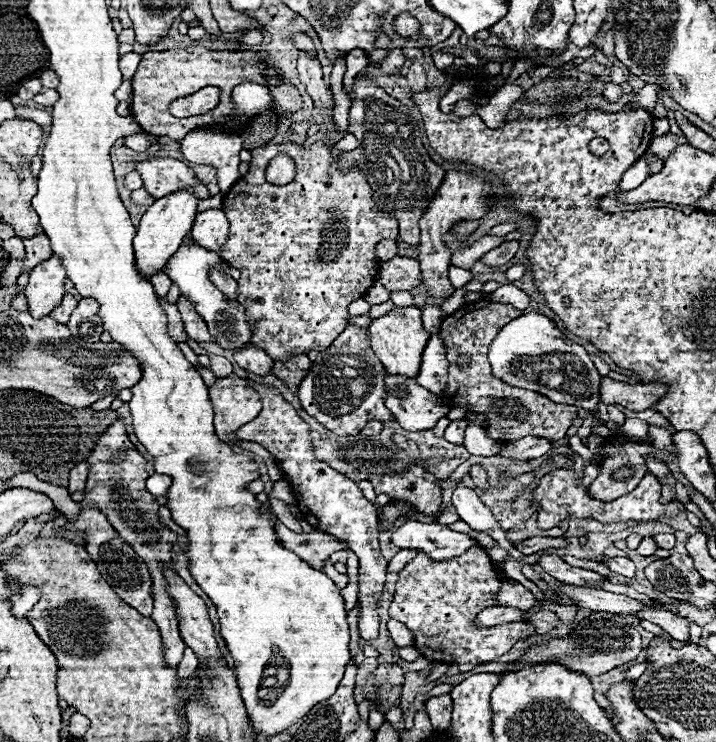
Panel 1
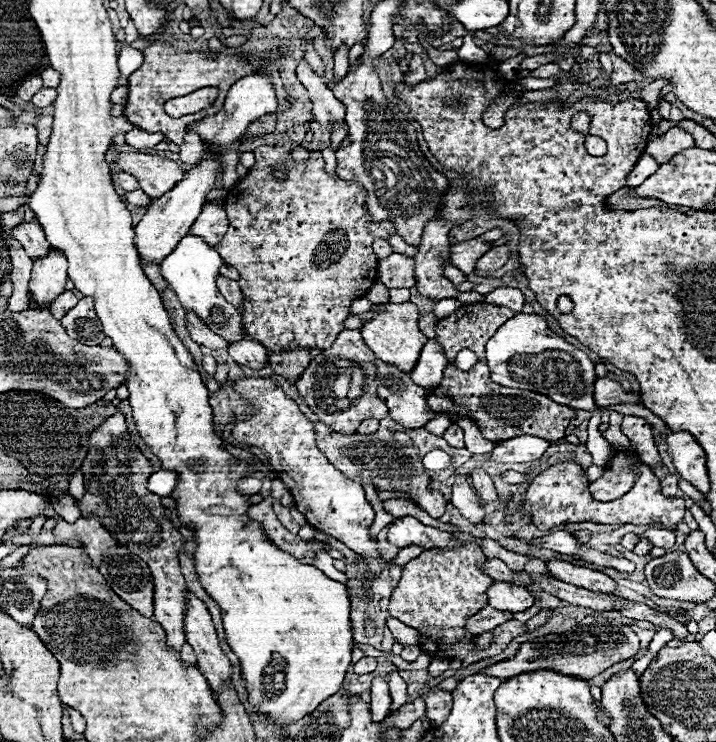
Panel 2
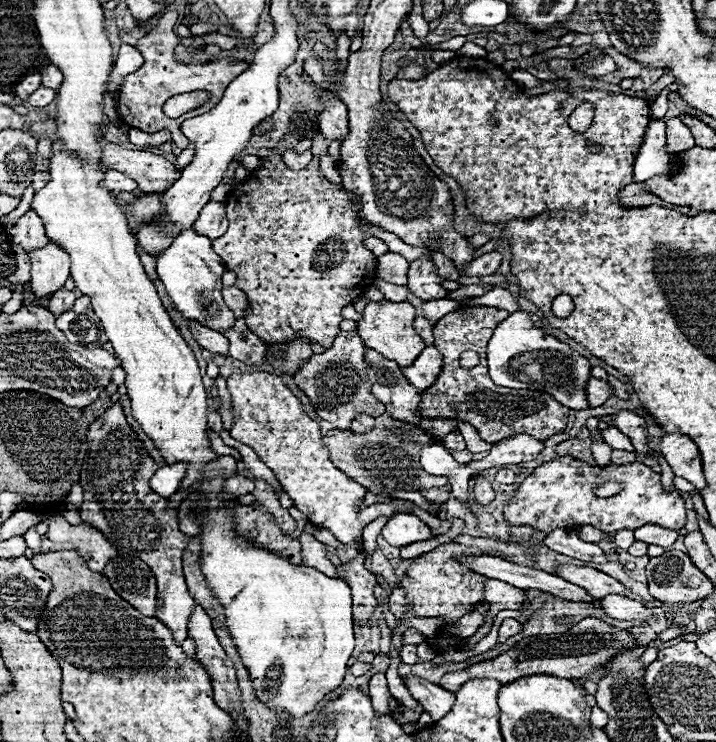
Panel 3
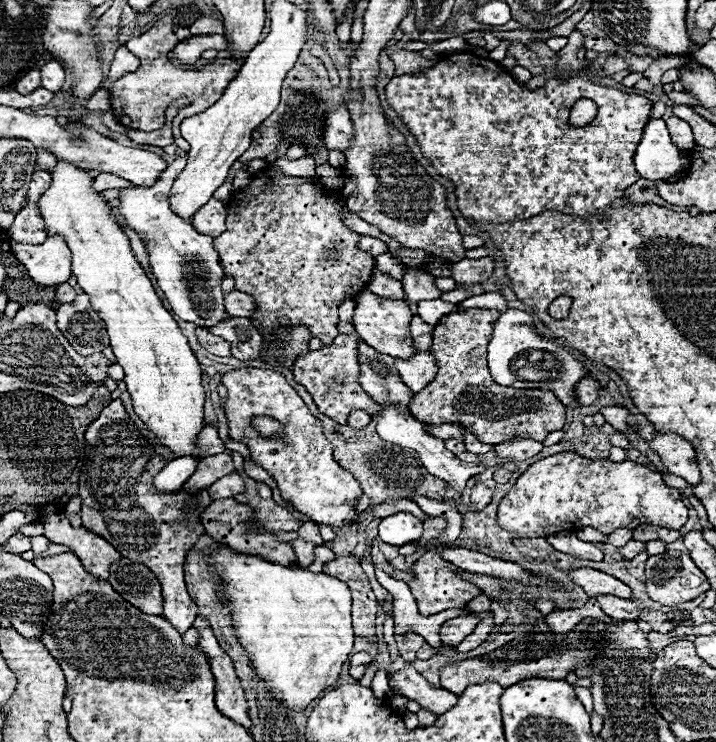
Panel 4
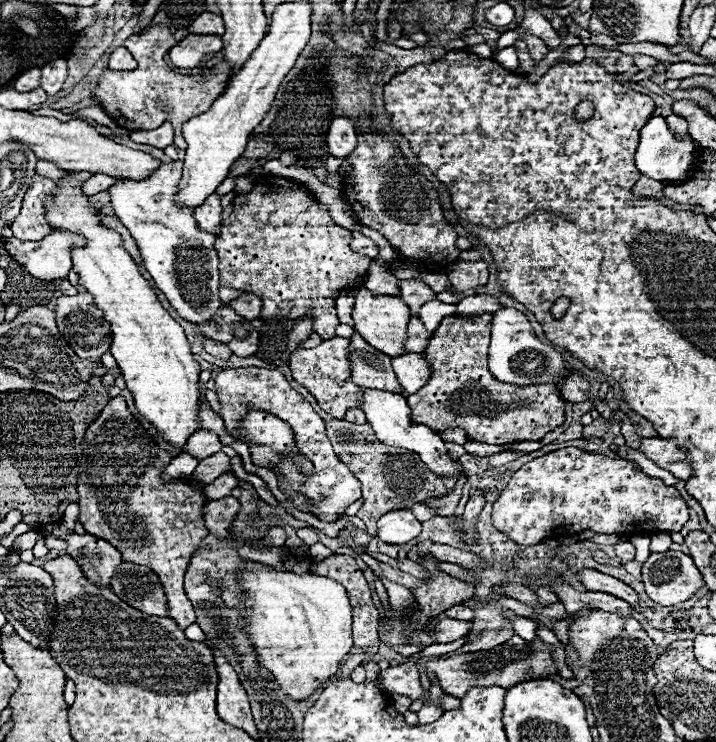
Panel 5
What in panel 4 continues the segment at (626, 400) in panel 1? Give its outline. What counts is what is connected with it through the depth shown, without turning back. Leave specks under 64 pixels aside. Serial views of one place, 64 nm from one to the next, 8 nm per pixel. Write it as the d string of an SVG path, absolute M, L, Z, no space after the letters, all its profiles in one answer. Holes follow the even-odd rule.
M582 378L576 384L574 396L580 404L588 406L588 404L594 404L598 400L598 392L600 392L600 388L598 388L598 382L594 378Z

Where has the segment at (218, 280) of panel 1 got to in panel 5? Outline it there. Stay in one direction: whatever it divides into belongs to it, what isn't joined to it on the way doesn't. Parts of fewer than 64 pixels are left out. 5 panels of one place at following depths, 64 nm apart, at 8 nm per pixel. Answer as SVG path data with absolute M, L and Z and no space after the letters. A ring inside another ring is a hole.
M244 292L238 300L232 300L230 306L232 306L238 314L242 314L244 318L258 320L258 318L260 318L260 312L262 312L262 304L260 304L260 302L262 302L262 300L260 300L258 296Z

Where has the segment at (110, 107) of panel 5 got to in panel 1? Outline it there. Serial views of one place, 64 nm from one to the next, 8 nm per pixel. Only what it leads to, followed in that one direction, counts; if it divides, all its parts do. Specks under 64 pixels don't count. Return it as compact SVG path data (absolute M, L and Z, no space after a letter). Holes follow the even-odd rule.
M188 46L188 48L172 48L172 50L150 50L142 54L142 62L132 78L132 118L142 126L144 132L156 134L156 136L168 136L176 142L180 142L190 130L204 128L210 124L222 124L232 110L230 102L230 90L246 80L260 82L270 88L272 98L274 98L274 108L270 114L282 116L282 114L292 114L300 110L302 98L298 90L292 84L278 84L272 80L274 68L268 66L258 54L254 52L224 52L224 50L210 50L204 46ZM204 86L218 86L220 88L220 102L214 110L200 114L198 118L174 118L168 112L168 104L176 98L190 96L198 92Z

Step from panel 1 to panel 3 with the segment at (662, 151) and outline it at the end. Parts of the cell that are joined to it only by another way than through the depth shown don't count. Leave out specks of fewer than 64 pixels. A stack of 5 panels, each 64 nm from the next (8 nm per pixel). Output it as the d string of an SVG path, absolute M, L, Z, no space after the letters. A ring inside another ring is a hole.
M670 118L666 122L667 149L670 152L684 152L694 148L694 138L690 129L684 126L678 118Z

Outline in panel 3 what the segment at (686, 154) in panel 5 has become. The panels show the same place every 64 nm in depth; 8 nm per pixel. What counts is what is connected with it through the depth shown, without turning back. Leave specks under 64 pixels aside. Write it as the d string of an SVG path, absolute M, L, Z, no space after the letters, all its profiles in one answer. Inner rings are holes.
M650 120L638 158L634 160L634 178L636 182L646 182L658 174L670 174L674 168L678 168L678 162L676 154L666 150L666 124Z

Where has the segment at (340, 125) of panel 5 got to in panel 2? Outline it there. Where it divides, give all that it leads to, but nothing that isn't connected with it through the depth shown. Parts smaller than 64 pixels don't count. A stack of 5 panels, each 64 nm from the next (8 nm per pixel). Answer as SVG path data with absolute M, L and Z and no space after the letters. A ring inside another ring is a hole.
M304 60L298 64L298 78L306 86L306 90L310 92L310 98L314 102L312 112L316 116L316 122L326 128L334 128L334 126L344 124L346 106L326 88L326 84L312 72L312 68Z

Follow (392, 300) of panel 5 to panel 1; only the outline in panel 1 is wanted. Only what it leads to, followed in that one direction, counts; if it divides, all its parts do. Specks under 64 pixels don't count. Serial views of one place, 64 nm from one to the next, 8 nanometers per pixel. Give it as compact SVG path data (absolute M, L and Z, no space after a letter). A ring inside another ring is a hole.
M416 306L392 308L388 314L372 320L372 324L366 328L366 332L368 332L374 354L388 368L390 374L402 374L408 378L416 378L420 360L422 360L422 350L430 338L430 334L422 328L420 308L416 308Z

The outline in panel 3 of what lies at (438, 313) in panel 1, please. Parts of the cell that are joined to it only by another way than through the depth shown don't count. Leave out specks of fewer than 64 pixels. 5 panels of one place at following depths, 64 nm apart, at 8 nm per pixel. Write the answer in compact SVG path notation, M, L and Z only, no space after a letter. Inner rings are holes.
M418 316L418 318L414 320L414 330L418 332L418 336L422 336L422 340L424 340L424 344L426 344L426 346L430 346L430 344L434 342L432 328L434 328L434 326L432 326L426 318L422 318L422 316Z

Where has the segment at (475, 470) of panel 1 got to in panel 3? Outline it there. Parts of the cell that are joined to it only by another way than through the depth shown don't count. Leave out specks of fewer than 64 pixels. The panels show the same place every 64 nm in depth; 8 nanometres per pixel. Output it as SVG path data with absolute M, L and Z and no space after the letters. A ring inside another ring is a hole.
M476 476L474 478L474 500L480 504L480 506L486 506L494 500L494 490L490 486L490 482L482 476Z

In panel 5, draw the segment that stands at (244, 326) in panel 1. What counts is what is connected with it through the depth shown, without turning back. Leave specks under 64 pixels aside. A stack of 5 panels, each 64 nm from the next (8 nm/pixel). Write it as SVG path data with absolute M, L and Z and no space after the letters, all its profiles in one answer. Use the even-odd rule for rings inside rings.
M176 160L160 164L144 180L118 178L118 182L108 188L108 194L116 218L136 240L142 262L154 278L158 290L166 294L184 320L202 324L208 322L222 306L218 298L218 256L214 250L216 234L200 230L192 208L184 208L176 202L180 178L182 162Z

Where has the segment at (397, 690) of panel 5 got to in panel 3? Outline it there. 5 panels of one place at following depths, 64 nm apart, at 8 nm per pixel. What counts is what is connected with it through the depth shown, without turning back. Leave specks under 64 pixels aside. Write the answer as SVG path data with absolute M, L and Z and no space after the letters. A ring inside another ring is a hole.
M408 674L404 680L404 686L412 694L412 698L434 718L440 720L444 714L450 712L450 706L454 706L454 694L444 690L438 684L432 684L424 678Z

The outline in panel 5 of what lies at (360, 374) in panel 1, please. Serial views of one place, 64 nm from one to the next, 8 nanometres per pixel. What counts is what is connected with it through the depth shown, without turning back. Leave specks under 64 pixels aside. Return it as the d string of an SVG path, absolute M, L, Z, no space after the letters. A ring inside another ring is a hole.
M334 336L334 338L328 338L328 340L322 340L320 346L316 348L310 348L310 350L304 350L304 348L298 348L292 352L290 356L290 368L292 368L292 376L298 384L302 384L320 404L320 408L324 412L328 412L330 416L342 420L346 410L348 408L358 408L360 406L360 388L350 382L350 362L348 362L348 346L350 346L350 340L348 338L340 338L340 336Z

